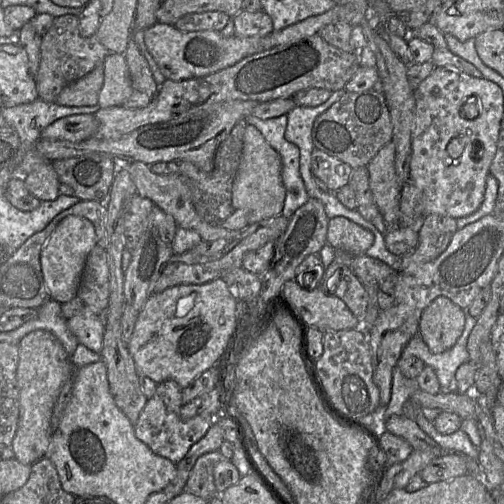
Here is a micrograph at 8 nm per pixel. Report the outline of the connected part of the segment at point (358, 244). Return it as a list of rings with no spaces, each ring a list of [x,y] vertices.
[[[338,216],[329,219],[327,243],[335,250],[342,250],[353,255],[365,254],[373,244],[373,234],[350,221]]]

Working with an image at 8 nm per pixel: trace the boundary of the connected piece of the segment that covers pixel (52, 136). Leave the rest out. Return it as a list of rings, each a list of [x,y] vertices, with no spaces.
[[[78,114],[60,118],[41,131],[41,139],[82,142],[92,138],[98,122],[92,114]]]

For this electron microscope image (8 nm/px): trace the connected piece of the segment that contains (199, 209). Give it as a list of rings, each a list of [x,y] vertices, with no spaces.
[[[245,119],[239,120],[233,127],[229,135],[220,143],[214,156],[214,168],[211,172],[204,172],[196,165],[185,160],[173,160],[170,162],[157,162],[151,165],[151,170],[159,175],[179,175],[183,182],[188,186],[191,192],[193,206],[197,214],[206,222],[214,225],[221,225],[233,212],[232,189],[235,177],[241,161],[245,128],[248,124]]]

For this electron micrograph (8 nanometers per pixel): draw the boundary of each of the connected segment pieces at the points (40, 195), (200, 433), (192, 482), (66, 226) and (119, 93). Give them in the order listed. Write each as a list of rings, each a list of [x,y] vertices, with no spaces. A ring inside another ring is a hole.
[[[41,163],[23,177],[30,195],[41,202],[53,201],[59,195],[59,182],[52,163]]]
[[[173,380],[161,382],[157,385],[155,394],[148,399],[134,425],[135,435],[139,440],[155,454],[169,459],[175,465],[185,457],[192,445],[205,436],[215,422],[214,416],[201,415],[183,420],[180,417],[182,405],[182,388]]]
[[[220,450],[200,456],[189,474],[185,491],[210,502],[219,494],[214,483],[213,469],[225,459]]]
[[[71,216],[57,226],[40,255],[44,283],[51,300],[64,304],[77,296],[87,257],[96,245],[95,228],[87,219]]]
[[[110,53],[104,60],[104,84],[98,105],[100,108],[122,106],[134,91],[125,55]]]

